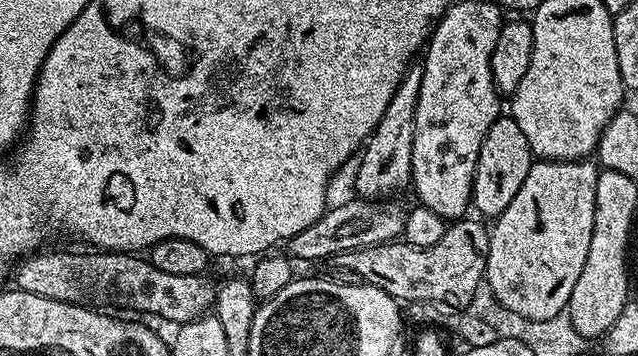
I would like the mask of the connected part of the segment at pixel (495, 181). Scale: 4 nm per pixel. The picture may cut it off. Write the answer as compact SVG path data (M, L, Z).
M509 113L499 114L496 121L492 121L492 129L484 133L484 141L480 145L480 153L476 161L476 173L474 174L474 193L472 207L479 216L497 217L508 209L512 197L520 185L524 185L524 177L528 177L528 169L536 162L536 156L528 145L528 137L516 125L513 115Z

